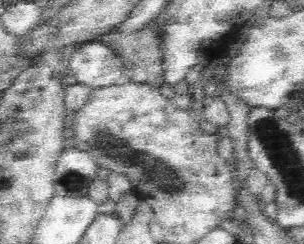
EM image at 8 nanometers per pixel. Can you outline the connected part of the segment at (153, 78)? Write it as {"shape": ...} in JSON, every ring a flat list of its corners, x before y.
{"shape":[[154,20,134,34,108,32,102,34,98,40,114,50,116,58,120,58,124,66,124,80,150,84,156,88,164,84,164,54,160,50,160,28,154,24]]}

